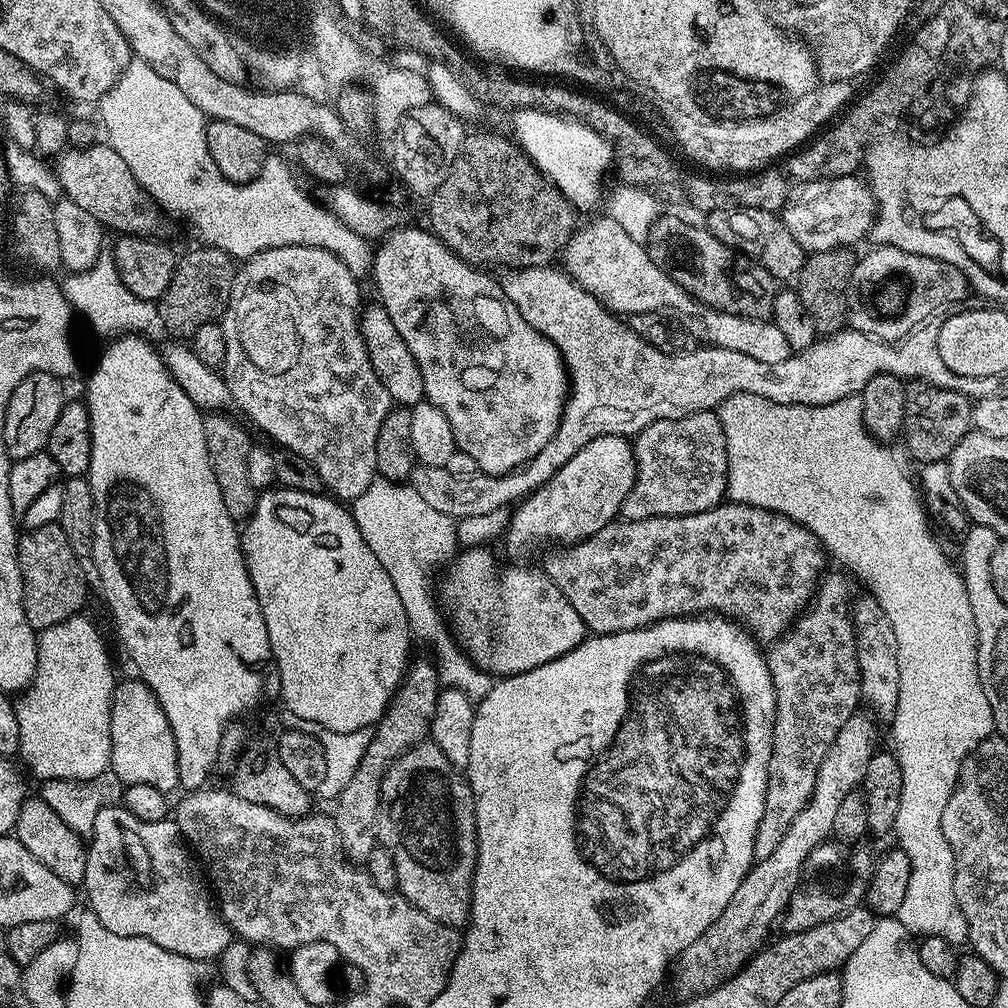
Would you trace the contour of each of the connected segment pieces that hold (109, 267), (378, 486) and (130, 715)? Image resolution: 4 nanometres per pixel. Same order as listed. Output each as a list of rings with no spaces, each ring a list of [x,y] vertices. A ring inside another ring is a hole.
[[[102,254],[94,266],[85,272],[77,272],[67,277],[62,287],[64,296],[72,306],[73,313],[84,315],[84,320],[100,336],[119,338],[129,334],[152,334],[161,331],[160,309],[156,306],[136,306],[140,308],[124,308],[126,293],[122,286],[122,278],[118,278],[118,270],[111,255]]]
[[[383,478],[372,480],[370,486],[362,490],[360,497],[351,501],[350,511],[362,538],[366,538],[366,546],[374,550],[378,562],[382,562],[382,570],[386,570],[386,574],[390,574],[390,582],[394,582],[402,610],[406,610],[408,629],[417,641],[425,640],[428,643],[441,685],[460,690],[473,702],[486,698],[492,689],[493,677],[477,668],[475,662],[464,653],[438,603],[437,576],[453,559],[457,521],[442,514],[442,510],[434,510],[434,506],[428,505],[418,495],[418,490],[407,483]]]
[[[139,678],[119,681],[112,692],[111,762],[109,769],[128,787],[148,785],[165,794],[179,787],[180,771],[177,766],[177,743],[165,711],[147,683]]]

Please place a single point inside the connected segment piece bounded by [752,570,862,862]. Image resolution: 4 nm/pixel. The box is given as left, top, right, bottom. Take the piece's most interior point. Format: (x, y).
(814, 669)

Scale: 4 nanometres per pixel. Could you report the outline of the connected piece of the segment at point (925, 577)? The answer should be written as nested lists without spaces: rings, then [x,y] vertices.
[[[739,392],[721,402],[718,415],[722,422],[722,430],[726,438],[726,454],[728,455],[728,490],[727,499],[734,504],[745,504],[762,510],[770,510],[790,518],[808,528],[824,545],[825,553],[836,560],[841,560],[853,577],[861,576],[869,584],[871,595],[886,610],[886,618],[890,618],[890,626],[894,626],[894,638],[898,638],[898,674],[900,675],[900,689],[898,690],[898,706],[890,717],[892,723],[891,751],[898,758],[898,766],[902,766],[902,802],[898,805],[898,818],[894,829],[895,843],[910,858],[910,886],[906,890],[906,898],[902,906],[898,906],[896,919],[906,926],[906,930],[913,937],[946,938],[946,942],[953,946],[963,945],[968,939],[966,918],[956,901],[954,894],[954,854],[950,850],[950,842],[946,842],[946,834],[942,834],[942,810],[946,810],[946,802],[950,802],[950,794],[958,782],[958,774],[962,762],[972,753],[983,740],[993,735],[996,723],[990,702],[984,693],[984,687],[978,674],[978,638],[976,637],[976,623],[974,610],[970,610],[970,598],[966,598],[964,578],[960,575],[957,565],[944,557],[942,549],[936,545],[936,540],[928,530],[929,521],[925,509],[918,497],[917,487],[908,481],[908,476],[900,468],[876,468],[876,456],[872,453],[874,441],[862,422],[844,424],[845,401],[839,400],[826,406],[802,406],[801,404],[779,404],[770,402],[758,394]]]

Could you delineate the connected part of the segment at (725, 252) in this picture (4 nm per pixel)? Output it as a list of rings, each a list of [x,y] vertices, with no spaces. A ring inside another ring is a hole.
[[[662,214],[650,230],[646,247],[654,266],[678,282],[678,286],[682,286],[682,290],[686,290],[686,294],[690,294],[697,304],[751,320],[771,317],[778,291],[777,280],[758,263],[753,263],[752,269],[739,268],[732,261],[733,249],[718,242],[707,227],[700,225],[699,228],[680,216]]]

